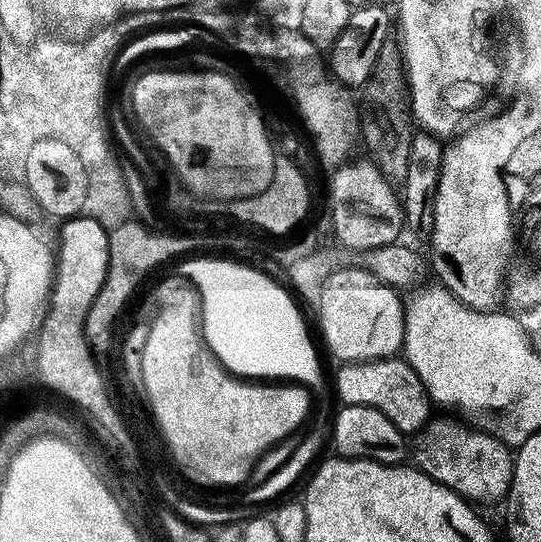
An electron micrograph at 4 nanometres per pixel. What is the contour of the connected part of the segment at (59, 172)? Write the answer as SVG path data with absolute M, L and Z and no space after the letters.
M60 138L40 139L32 146L28 159L26 160L24 181L40 205L41 211L45 215L50 214L56 217L56 220L73 219L79 215L87 205L89 192L89 175L87 174L87 170L78 157L76 150Z

